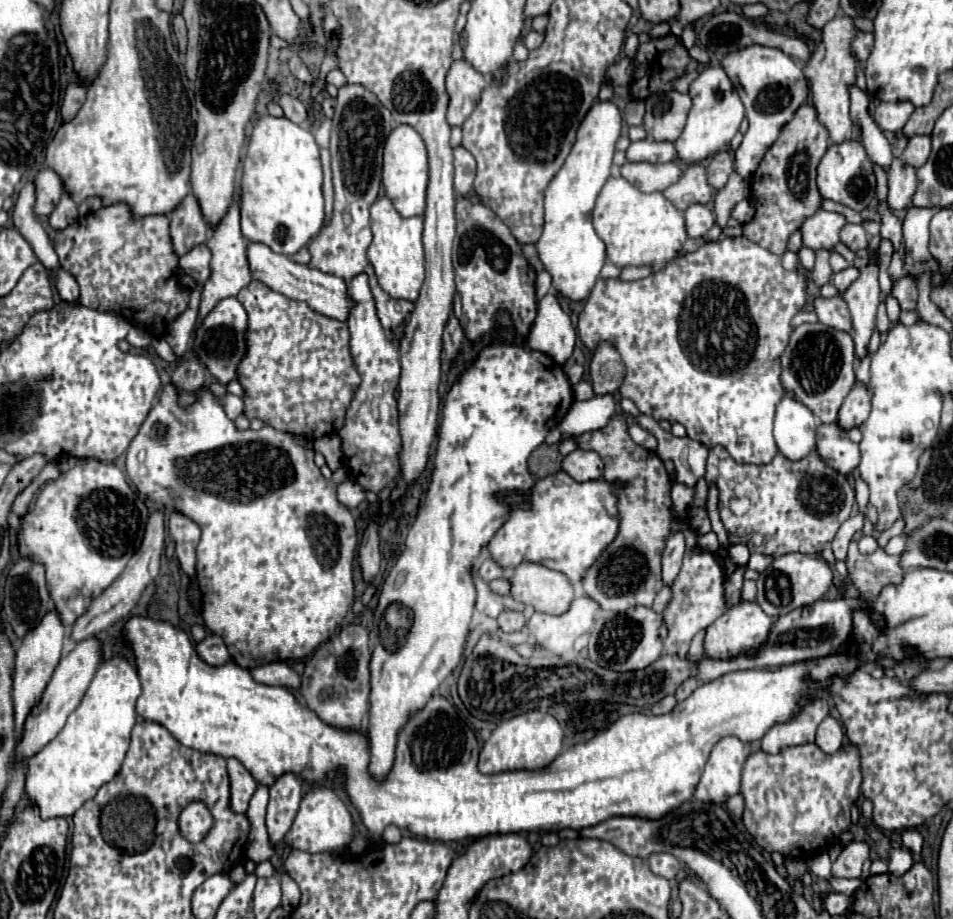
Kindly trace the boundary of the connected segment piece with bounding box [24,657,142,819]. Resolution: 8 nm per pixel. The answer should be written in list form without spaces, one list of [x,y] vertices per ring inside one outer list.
[[[114,657],[106,663],[102,663],[94,675],[94,679],[88,685],[88,691],[80,705],[70,713],[64,729],[34,757],[30,757],[28,771],[26,771],[26,787],[24,793],[30,801],[30,805],[40,809],[42,819],[50,817],[70,817],[74,815],[88,799],[96,795],[96,791],[114,779],[114,775],[120,771],[120,765],[124,761],[124,755],[130,745],[130,733],[136,723],[136,699],[140,697],[142,687],[140,679],[136,675],[136,667],[126,661],[124,657]]]

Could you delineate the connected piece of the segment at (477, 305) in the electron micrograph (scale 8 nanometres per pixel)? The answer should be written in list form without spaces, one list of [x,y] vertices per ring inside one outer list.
[[[466,197],[458,199],[456,221],[458,221],[458,227],[456,227],[456,237],[454,237],[452,259],[454,259],[454,271],[456,271],[456,289],[458,289],[460,305],[462,305],[460,325],[466,333],[466,337],[474,341],[474,339],[482,337],[486,331],[492,331],[498,309],[506,309],[512,315],[518,335],[526,335],[536,319],[536,295],[534,295],[536,273],[524,259],[522,245],[508,231],[508,225],[490,207],[484,207],[484,203],[470,203]]]

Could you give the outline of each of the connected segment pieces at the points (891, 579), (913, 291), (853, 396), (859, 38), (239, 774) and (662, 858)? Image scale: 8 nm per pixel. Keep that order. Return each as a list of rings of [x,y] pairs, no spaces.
[[[856,541],[850,543],[846,565],[850,571],[850,583],[868,597],[878,595],[880,589],[888,583],[900,583],[904,575],[898,565],[898,557],[886,555],[884,549],[876,549],[870,555],[862,555],[858,551]]]
[[[902,279],[894,283],[892,295],[900,301],[902,309],[916,309],[916,299],[918,299],[918,287],[914,279]]]
[[[856,383],[854,389],[844,399],[842,407],[840,407],[838,425],[842,429],[858,427],[868,417],[870,409],[872,409],[872,391],[870,391],[870,387],[862,385],[862,383]]]
[[[858,33],[856,35],[856,39],[852,41],[852,49],[854,49],[854,53],[856,53],[856,57],[864,63],[866,59],[868,59],[868,55],[870,55],[870,51],[872,51],[872,43],[874,43],[874,35],[872,33]]]
[[[228,759],[230,775],[230,807],[236,813],[246,813],[252,793],[256,791],[256,779],[244,769],[238,759]]]
[[[654,853],[648,861],[650,861],[650,871],[666,879],[674,879],[680,869],[680,861],[670,853]]]

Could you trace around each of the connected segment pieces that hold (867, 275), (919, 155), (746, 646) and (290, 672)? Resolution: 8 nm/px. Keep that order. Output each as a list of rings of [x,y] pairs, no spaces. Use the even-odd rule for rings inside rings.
[[[868,253],[868,263],[860,269],[860,277],[840,293],[852,315],[852,339],[858,357],[866,355],[866,343],[876,327],[876,307],[880,303],[878,273],[880,267],[874,261],[874,255]]]
[[[916,135],[908,139],[908,145],[902,153],[902,161],[912,167],[920,167],[926,163],[928,155],[930,155],[930,135]]]
[[[740,601],[738,605],[730,607],[720,619],[716,619],[706,629],[706,639],[704,639],[706,655],[728,659],[728,657],[738,655],[738,653],[754,653],[766,641],[772,623],[774,623],[774,619],[764,615],[764,611],[760,611],[758,603],[754,603],[754,601],[752,603],[750,601]]]
[[[268,663],[250,671],[254,681],[268,685],[284,685],[288,689],[300,689],[300,675],[286,663]]]

